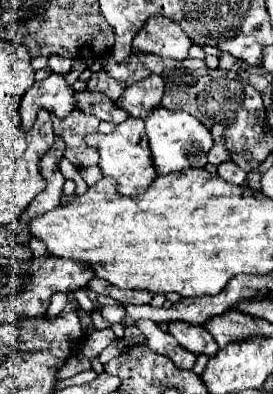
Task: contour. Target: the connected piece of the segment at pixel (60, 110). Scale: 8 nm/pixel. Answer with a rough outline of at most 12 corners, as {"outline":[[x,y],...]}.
{"outline":[[51,73],[27,89],[19,105],[23,129],[37,111],[65,117],[75,89],[61,73]]}

